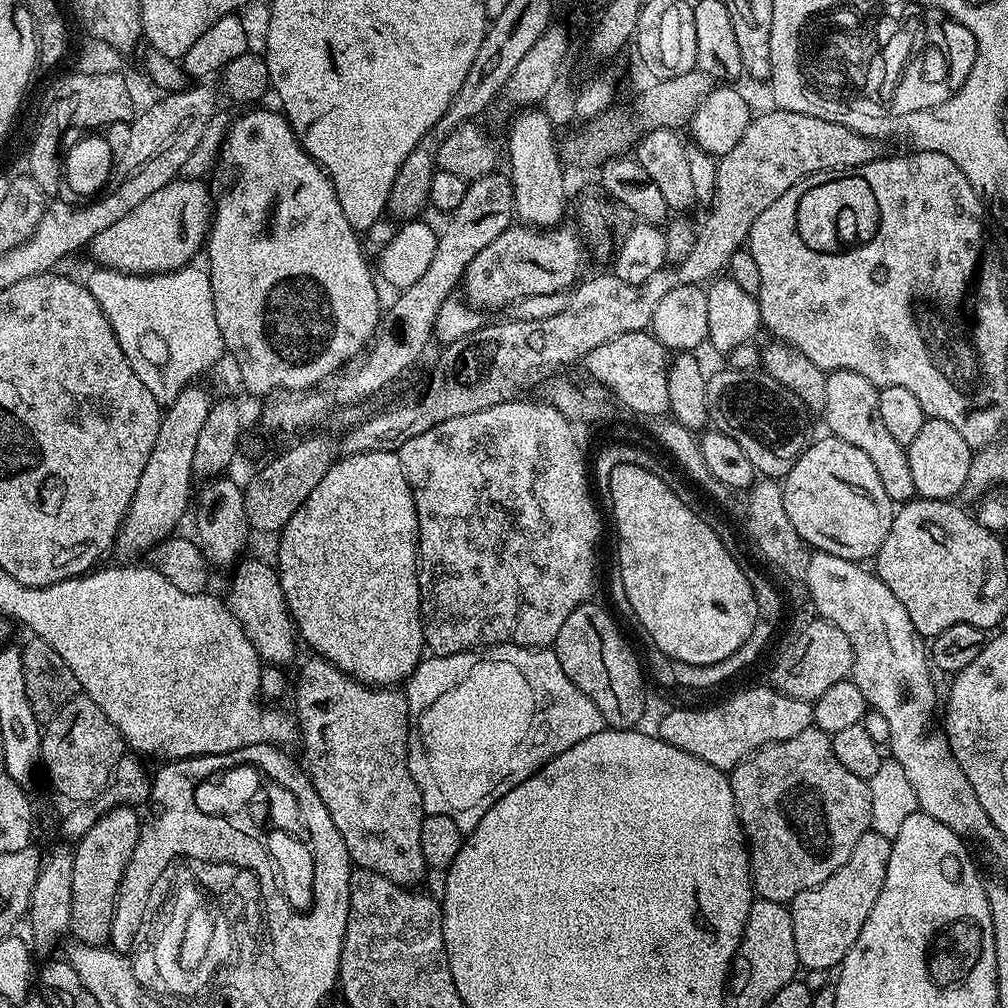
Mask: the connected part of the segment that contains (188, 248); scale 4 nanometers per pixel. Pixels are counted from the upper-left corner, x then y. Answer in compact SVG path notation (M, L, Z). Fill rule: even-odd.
M203 179L172 180L162 190L150 194L146 202L134 206L126 218L114 222L114 226L106 226L90 245L90 253L100 263L97 265L131 276L154 276L189 267L205 247L214 215L214 196L204 184Z

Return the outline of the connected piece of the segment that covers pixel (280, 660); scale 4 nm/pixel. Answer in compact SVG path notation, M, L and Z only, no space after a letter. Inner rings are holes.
M241 559L235 565L236 573L232 576L226 603L242 626L246 638L250 638L250 646L254 646L261 661L265 665L288 666L296 656L298 633L288 612L286 598L282 594L279 571L269 561L268 565L264 560L248 559Z

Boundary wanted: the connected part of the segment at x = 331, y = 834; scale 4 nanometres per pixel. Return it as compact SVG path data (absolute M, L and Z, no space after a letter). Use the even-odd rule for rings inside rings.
M275 744L242 746L221 756L190 756L186 760L173 760L165 763L160 773L152 776L150 804L156 807L157 816L141 827L138 846L134 846L134 854L130 854L126 874L122 874L122 882L118 886L112 919L112 944L117 952L128 954L135 946L136 935L139 934L140 927L144 924L144 915L148 912L148 899L152 896L152 887L157 887L162 865L178 854L205 856L227 864L251 866L255 872L260 873L271 915L270 933L275 941L276 960L280 960L284 972L288 972L288 980L300 980L300 984L308 980L308 984L312 984L312 992L316 992L316 1000L327 1001L331 992L337 991L346 922L350 918L350 878L354 865L346 850L346 842L342 842L342 834L338 834L338 826L334 826L334 818L330 818L326 802L323 802L314 789L307 769L298 760L296 765L295 758L284 752L287 751L281 750ZM238 764L251 764L262 768L263 773L267 777L269 775L273 783L290 790L298 800L307 835L314 845L314 903L305 912L293 909L280 891L276 869L265 845L259 839L235 836L231 830L231 819L202 814L192 801L195 788L201 780L219 776Z

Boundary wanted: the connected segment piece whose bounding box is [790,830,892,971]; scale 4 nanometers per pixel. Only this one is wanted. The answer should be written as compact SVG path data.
M869 830L858 838L852 857L841 868L834 870L826 882L810 890L802 890L790 902L794 922L794 950L798 950L800 968L807 970L836 970L846 958L854 938L862 930L862 922L870 915L878 894L882 894L882 882L886 882L886 866L890 862L892 841L882 834Z

